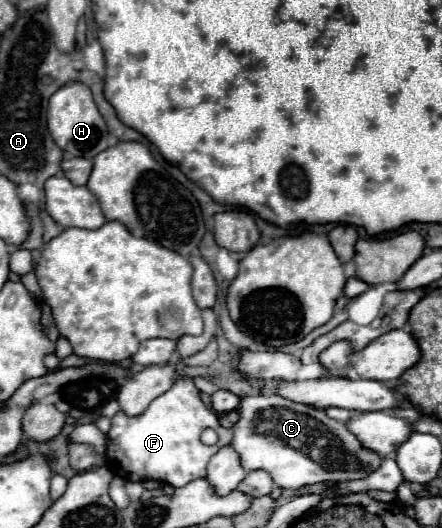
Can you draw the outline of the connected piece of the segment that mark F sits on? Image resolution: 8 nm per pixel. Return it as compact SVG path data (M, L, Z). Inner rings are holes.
M179 378L165 394L155 398L145 414L125 416L117 412L111 420L107 434L107 466L115 476L125 480L157 480L181 488L197 478L205 476L209 458L231 442L231 430L219 426L217 416L205 408L199 390L191 378ZM205 428L213 428L219 434L219 442L205 446L199 436Z

